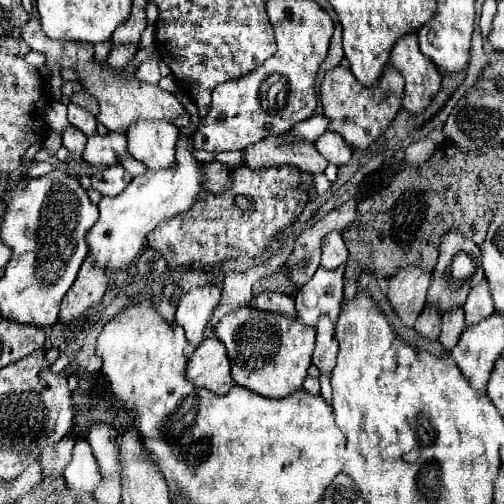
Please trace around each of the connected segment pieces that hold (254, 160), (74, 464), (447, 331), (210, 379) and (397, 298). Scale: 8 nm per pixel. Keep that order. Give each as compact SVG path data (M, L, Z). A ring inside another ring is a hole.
M276 138L260 140L244 150L244 162L252 168L262 168L268 164L290 164L308 174L324 172L328 160L316 150L312 142L296 140L292 144L278 144Z
M78 440L74 446L74 454L70 464L64 468L64 480L68 490L72 490L78 496L92 494L94 488L100 482L100 470L98 462L90 450L90 444L86 440Z
M454 308L442 316L442 332L438 340L444 346L444 350L452 350L458 344L462 330L464 330L464 310L462 308Z
M205 339L188 361L188 378L218 396L234 386L225 346L217 339Z
M408 266L400 270L394 278L390 278L386 296L392 304L394 314L402 320L406 328L412 328L418 314L424 310L430 278L432 274L422 270L420 266Z

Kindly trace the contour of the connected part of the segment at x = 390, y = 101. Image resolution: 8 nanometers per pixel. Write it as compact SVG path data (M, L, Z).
M340 64L334 70L326 72L320 86L324 116L330 120L330 130L338 132L346 140L348 146L362 148L362 150L368 148L372 142L376 142L384 134L384 130L390 126L390 122L398 114L402 92L404 92L404 78L390 64L386 66L380 78L380 84L376 88L362 86L346 64Z

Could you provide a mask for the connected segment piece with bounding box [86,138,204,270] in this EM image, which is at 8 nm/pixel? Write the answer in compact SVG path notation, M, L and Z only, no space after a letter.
M182 138L178 142L176 160L178 166L174 170L158 170L150 174L146 172L144 176L134 178L122 194L114 198L102 196L102 200L98 202L100 218L86 234L86 242L94 258L94 266L102 270L128 268L144 250L148 232L152 232L160 222L192 208L198 194L204 190L204 182L202 182L202 170L190 150L188 138Z

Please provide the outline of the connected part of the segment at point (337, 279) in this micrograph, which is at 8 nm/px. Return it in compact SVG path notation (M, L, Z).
M346 266L336 270L318 268L314 278L300 288L296 294L296 312L306 326L316 328L320 316L328 316L332 322L338 320L340 302L344 298L344 270Z

